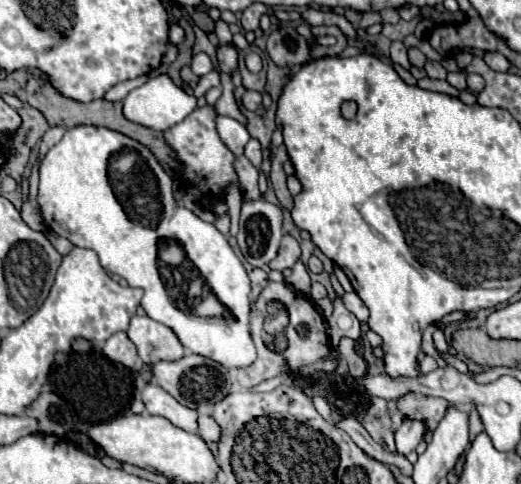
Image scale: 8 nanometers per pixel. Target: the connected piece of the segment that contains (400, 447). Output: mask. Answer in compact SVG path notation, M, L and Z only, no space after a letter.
M403 420L403 424L395 432L397 452L403 456L409 456L409 452L413 452L417 448L417 444L423 440L423 434L425 434L425 426L421 422Z

